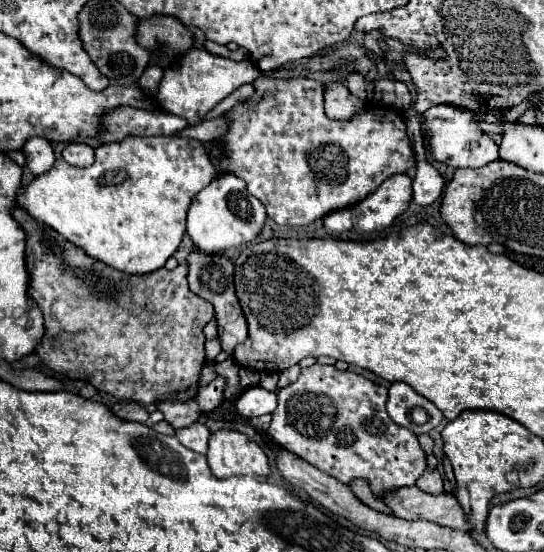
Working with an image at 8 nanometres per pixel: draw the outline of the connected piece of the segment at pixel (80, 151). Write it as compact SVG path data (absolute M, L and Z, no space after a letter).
M69 143L63 149L63 159L75 167L89 167L93 165L95 159L95 151L91 145L87 143Z

